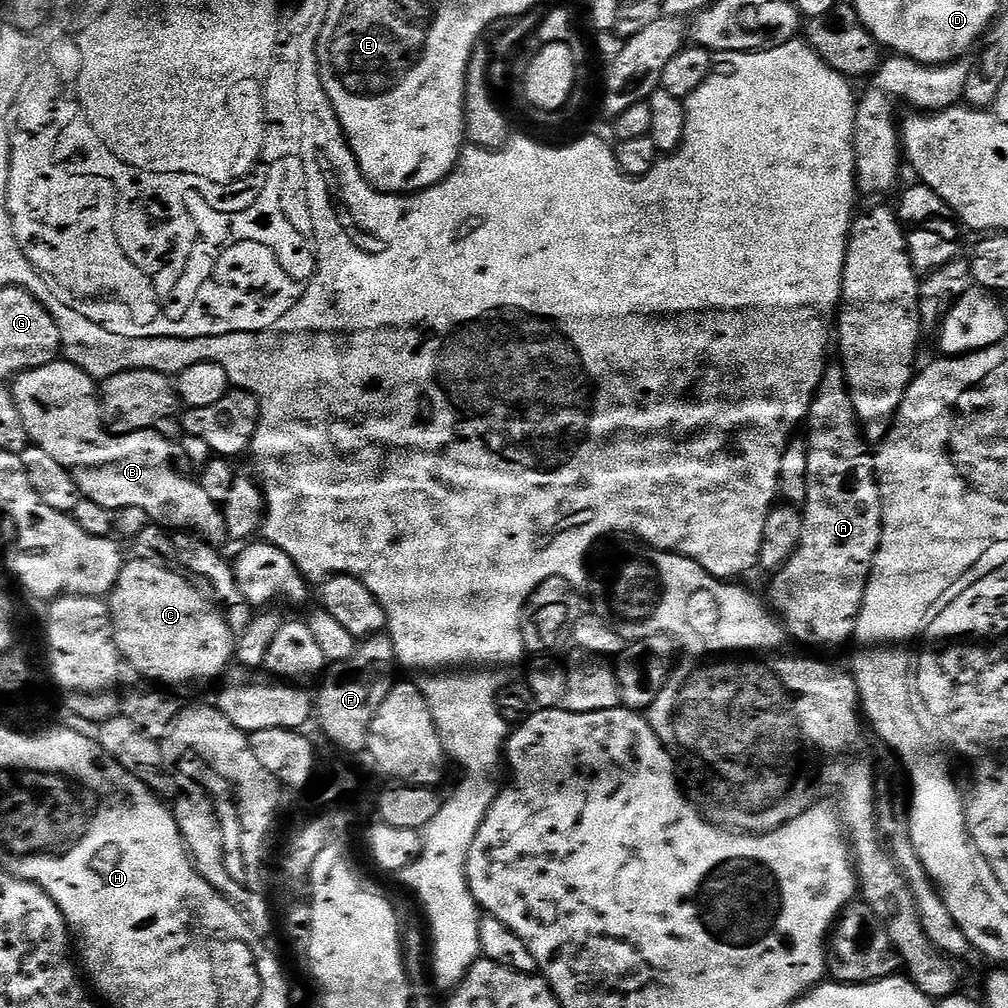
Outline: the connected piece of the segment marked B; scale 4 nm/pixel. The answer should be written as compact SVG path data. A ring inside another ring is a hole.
M57 358L46 366L38 366L15 377L10 387L18 414L22 414L22 422L28 431L29 441L37 448L47 450L55 460L62 462L62 466L66 466L66 470L70 470L70 474L74 474L83 499L93 500L98 502L98 506L113 510L138 506L138 510L146 510L151 523L169 530L195 533L215 546L228 540L221 505L213 502L192 476L184 476L176 469L172 462L173 445L168 445L167 438L160 430L151 428L123 434L109 431L102 423L97 381L86 375L79 366Z

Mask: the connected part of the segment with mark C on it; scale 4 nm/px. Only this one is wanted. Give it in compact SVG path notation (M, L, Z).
M132 558L125 563L122 574L110 593L116 648L127 667L157 685L208 684L211 680L218 679L228 667L233 667L237 637L228 625L225 613L192 585L193 581L187 575L172 571L176 570L149 560Z

